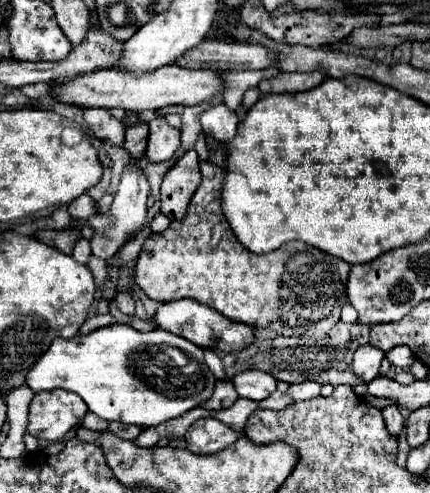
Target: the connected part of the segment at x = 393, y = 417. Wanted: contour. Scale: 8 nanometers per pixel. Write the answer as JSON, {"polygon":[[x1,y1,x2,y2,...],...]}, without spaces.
{"polygon":[[387,405,385,411,381,411,381,413,383,413,383,419,385,419,389,431,395,433,395,435,399,435,401,429,403,429,403,417,401,417,397,405]]}

